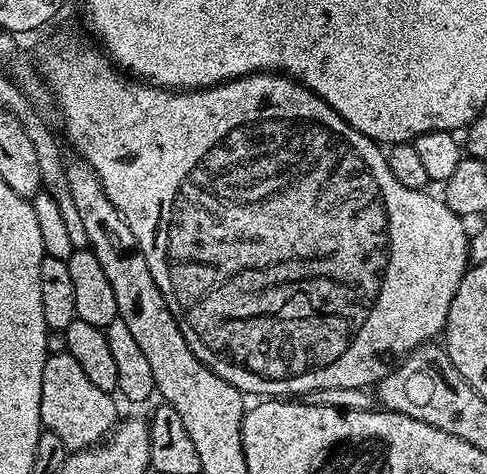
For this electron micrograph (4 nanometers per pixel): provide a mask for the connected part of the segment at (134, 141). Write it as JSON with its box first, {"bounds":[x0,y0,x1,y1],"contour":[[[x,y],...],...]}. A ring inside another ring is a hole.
{"bounds":[40,36,471,398],"contour":[[[70,36],[63,44],[52,45],[42,56],[40,75],[52,100],[54,96],[55,102],[58,103],[58,112],[62,115],[63,122],[66,123],[67,142],[78,151],[75,153],[81,159],[88,162],[88,166],[92,166],[92,170],[102,183],[104,194],[108,194],[112,206],[116,206],[116,210],[120,210],[124,222],[128,222],[128,230],[132,230],[132,234],[138,240],[138,249],[144,254],[144,258],[148,262],[148,270],[152,270],[152,278],[156,278],[156,286],[160,286],[160,294],[164,294],[164,302],[168,302],[168,310],[172,310],[172,314],[176,318],[176,322],[180,326],[192,354],[196,354],[196,358],[200,358],[200,362],[204,362],[213,372],[220,374],[220,378],[224,378],[224,382],[236,386],[244,394],[250,395],[251,392],[254,398],[298,398],[307,392],[318,391],[324,387],[359,387],[361,380],[358,379],[361,376],[367,376],[371,382],[382,380],[388,371],[388,363],[386,364],[386,360],[382,356],[369,356],[366,352],[346,352],[349,350],[350,343],[353,342],[354,335],[357,332],[360,347],[394,348],[398,358],[402,358],[413,352],[418,345],[431,343],[435,339],[434,335],[437,332],[439,335],[445,329],[448,310],[452,306],[452,298],[456,294],[456,286],[460,286],[467,267],[471,263],[469,256],[470,236],[468,231],[466,232],[467,221],[463,217],[457,216],[447,206],[446,201],[437,195],[434,195],[435,197],[429,196],[429,191],[402,185],[396,178],[396,174],[392,174],[392,170],[388,166],[386,161],[387,153],[375,141],[369,140],[367,136],[357,132],[348,122],[344,122],[344,118],[340,118],[340,114],[336,114],[336,110],[332,110],[332,106],[328,106],[328,102],[321,100],[311,88],[305,88],[303,84],[291,80],[285,74],[275,74],[273,72],[251,72],[249,76],[241,76],[235,80],[217,84],[214,88],[200,88],[197,90],[156,88],[153,84],[123,74],[115,67],[110,57],[106,55],[101,47],[91,44],[78,44],[77,38]]]}

